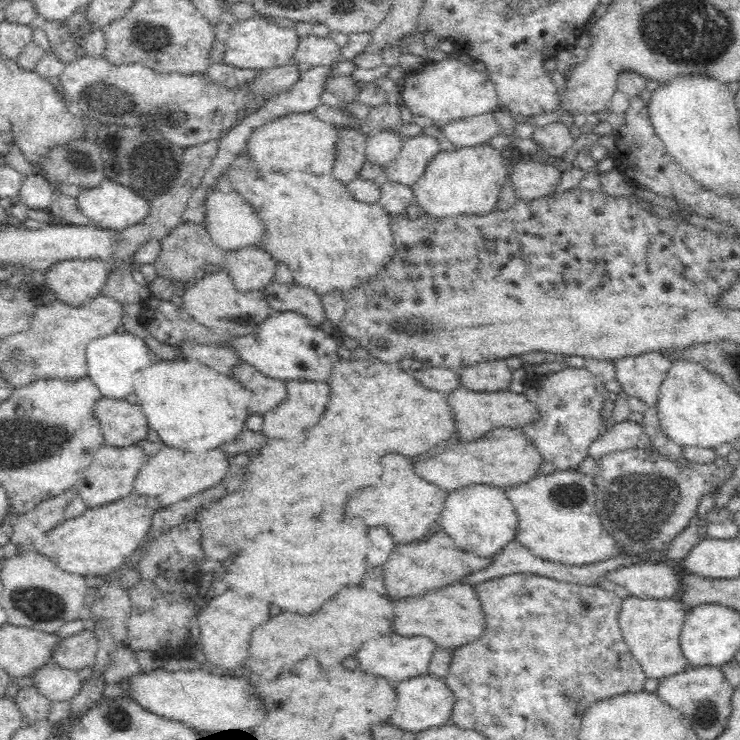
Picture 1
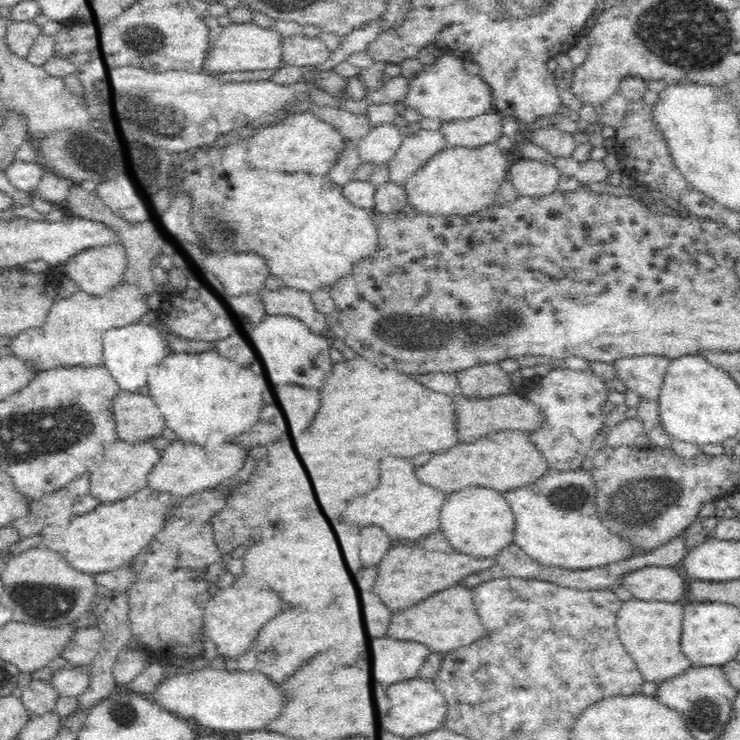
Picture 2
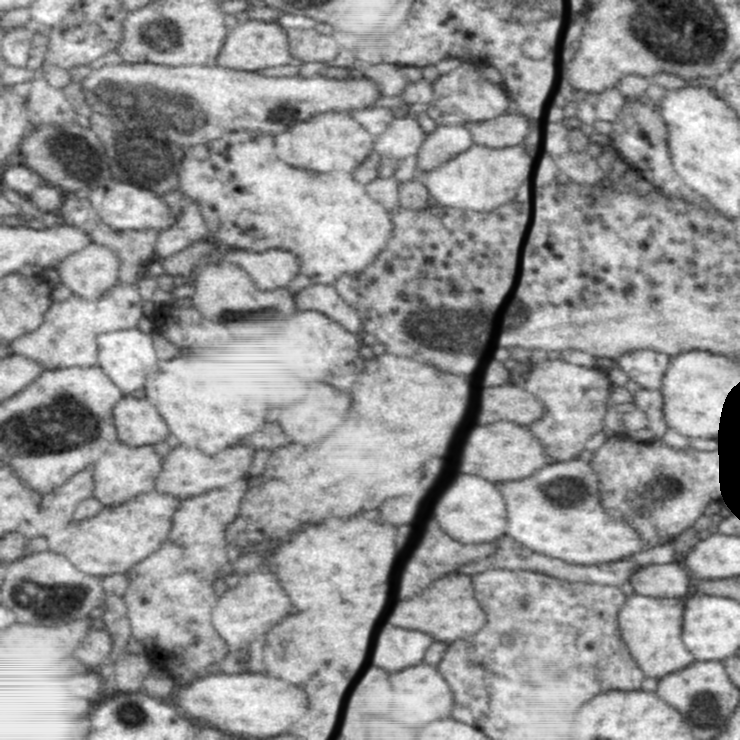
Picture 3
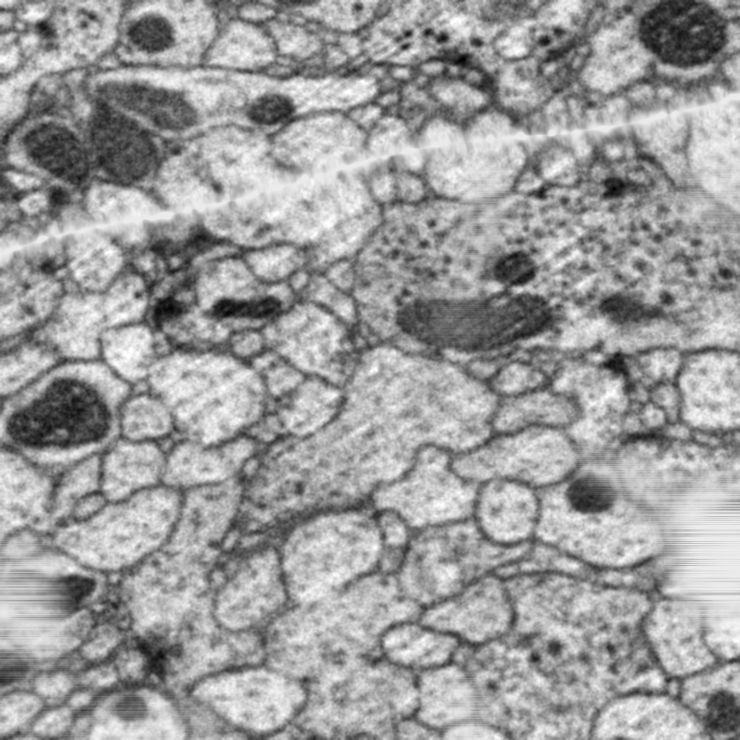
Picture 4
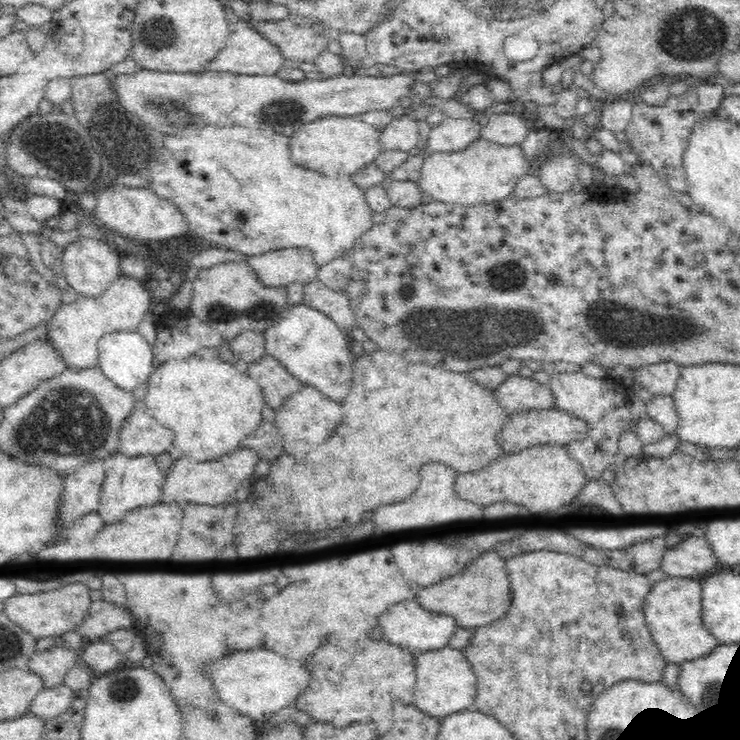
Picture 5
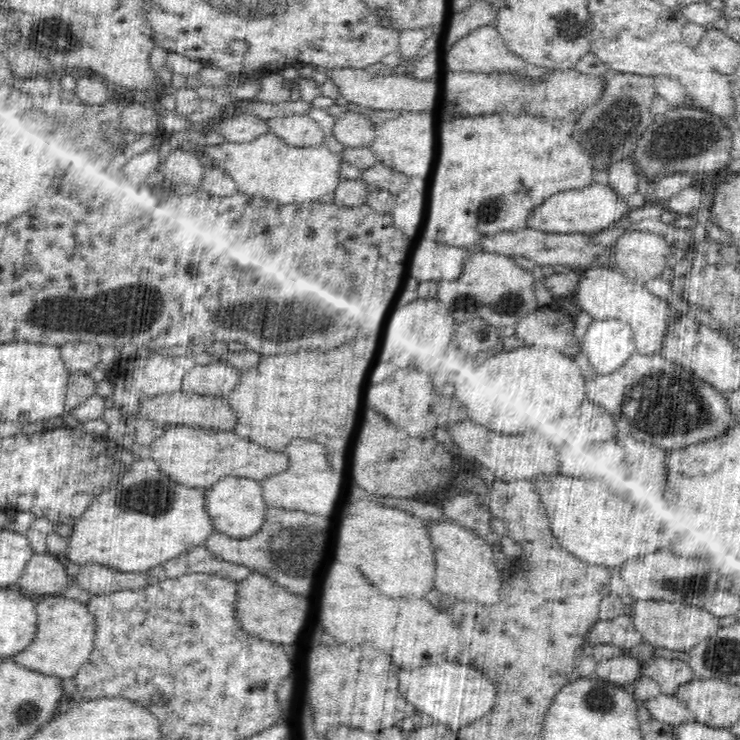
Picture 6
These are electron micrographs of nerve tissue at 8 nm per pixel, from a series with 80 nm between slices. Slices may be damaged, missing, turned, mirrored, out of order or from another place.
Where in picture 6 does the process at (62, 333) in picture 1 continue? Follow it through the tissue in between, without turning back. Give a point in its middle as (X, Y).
(604, 293)

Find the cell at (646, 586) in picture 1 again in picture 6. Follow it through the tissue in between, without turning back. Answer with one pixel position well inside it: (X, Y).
(43, 574)

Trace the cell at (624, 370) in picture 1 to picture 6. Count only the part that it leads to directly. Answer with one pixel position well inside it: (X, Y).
(80, 357)

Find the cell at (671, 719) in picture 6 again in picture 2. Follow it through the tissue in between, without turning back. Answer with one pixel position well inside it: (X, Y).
(42, 728)

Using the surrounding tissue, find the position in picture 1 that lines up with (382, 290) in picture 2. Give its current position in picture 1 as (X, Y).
(395, 284)

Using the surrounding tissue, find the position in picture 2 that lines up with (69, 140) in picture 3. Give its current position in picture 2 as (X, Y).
(77, 134)

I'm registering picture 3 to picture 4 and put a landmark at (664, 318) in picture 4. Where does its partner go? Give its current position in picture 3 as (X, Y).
(652, 318)

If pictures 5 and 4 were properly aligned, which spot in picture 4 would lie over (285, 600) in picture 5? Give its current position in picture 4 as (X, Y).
(293, 620)

